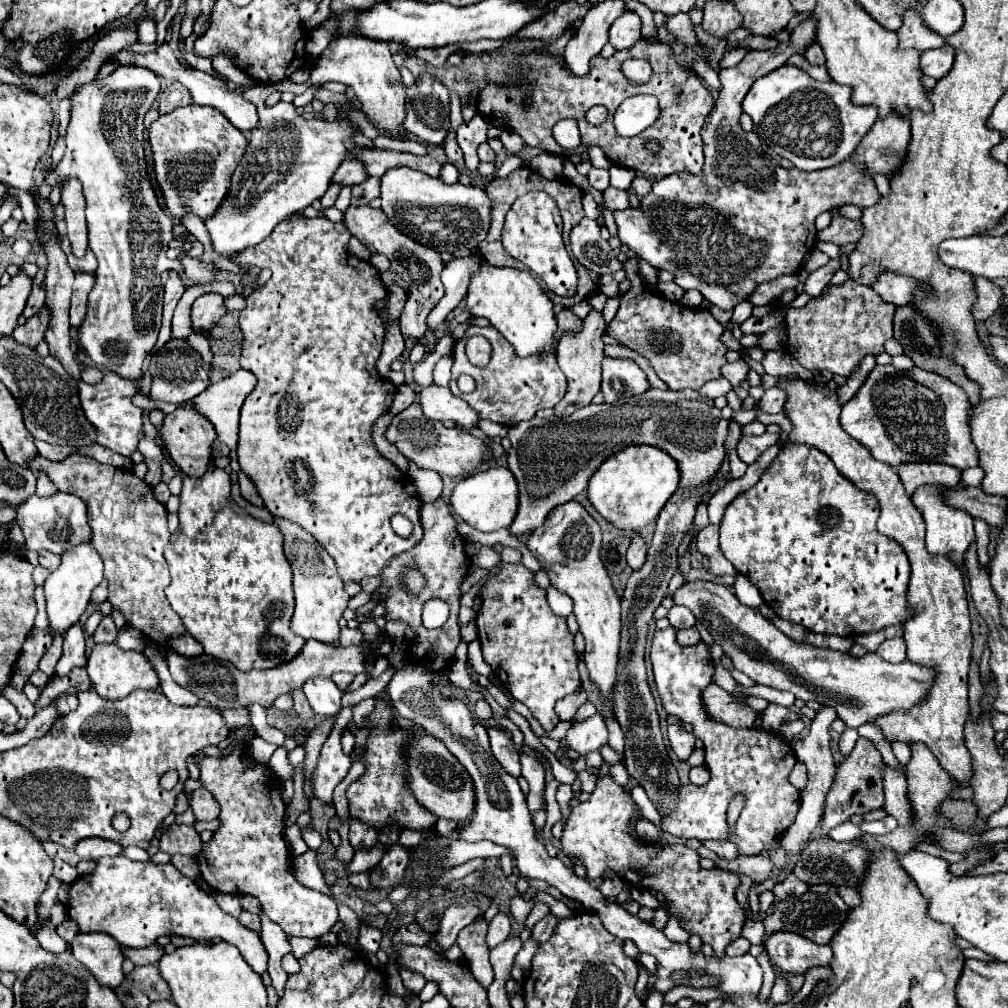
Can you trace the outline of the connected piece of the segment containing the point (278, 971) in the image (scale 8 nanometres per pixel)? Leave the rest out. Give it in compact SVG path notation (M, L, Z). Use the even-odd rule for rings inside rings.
M261 914L261 940L269 952L269 976L273 980L273 988L277 988L277 992L283 992L283 986L287 982L287 972L283 972L281 968L281 958L285 954L291 954L291 944L287 940L287 934L281 930L281 926L277 926L275 922L271 922L265 914Z

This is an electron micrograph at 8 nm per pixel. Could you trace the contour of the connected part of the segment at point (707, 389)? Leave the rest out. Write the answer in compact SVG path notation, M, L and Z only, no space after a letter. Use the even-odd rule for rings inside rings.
M723 376L721 378L715 378L715 380L709 380L709 382L705 382L697 392L703 396L703 398L711 398L711 400L715 400L715 398L719 398L719 396L725 396L727 392L731 392L731 384L729 384L729 380L725 380Z

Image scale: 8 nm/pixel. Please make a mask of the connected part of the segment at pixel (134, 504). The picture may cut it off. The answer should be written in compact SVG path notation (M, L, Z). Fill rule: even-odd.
M37 454L29 460L27 468L47 474L61 492L75 494L87 504L93 530L91 544L105 564L109 600L125 614L127 624L141 630L149 642L157 644L167 644L171 638L185 634L181 618L173 612L163 594L165 586L171 582L169 566L163 558L163 548L167 546L171 532L167 528L167 510L155 500L151 486L129 470L99 464L95 458L81 454L71 454L61 462Z

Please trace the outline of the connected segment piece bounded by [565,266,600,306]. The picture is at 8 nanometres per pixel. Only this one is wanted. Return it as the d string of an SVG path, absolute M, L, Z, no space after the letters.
M577 266L577 272L579 272L579 292L573 296L573 298L567 298L567 306L573 306L581 300L585 300L589 294L598 287L600 276L595 272L589 272L587 268L583 266Z

